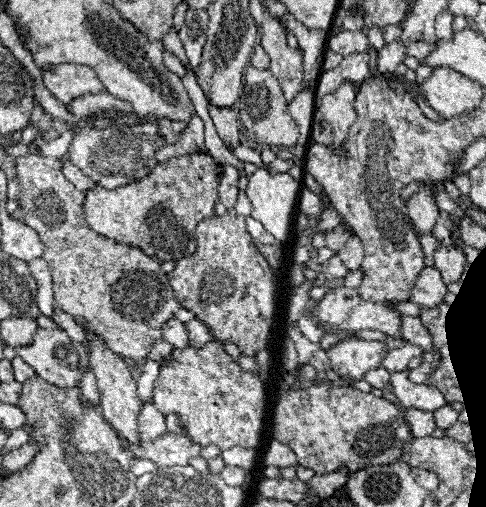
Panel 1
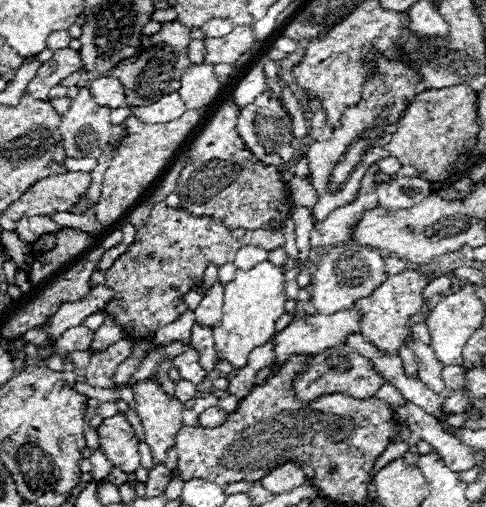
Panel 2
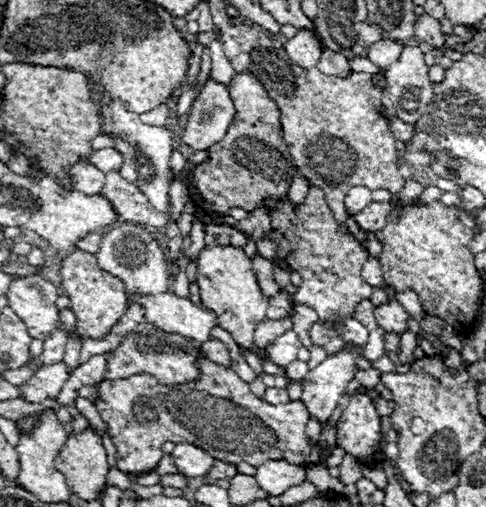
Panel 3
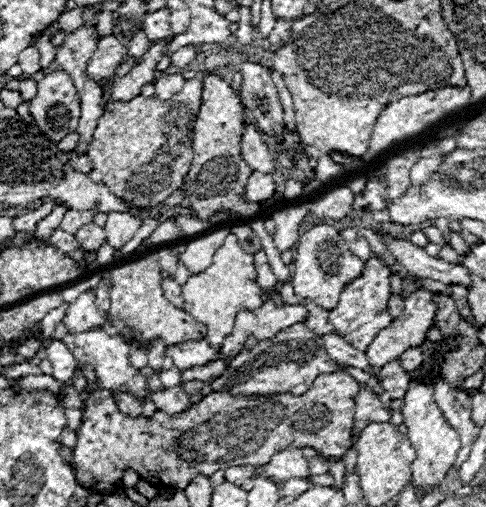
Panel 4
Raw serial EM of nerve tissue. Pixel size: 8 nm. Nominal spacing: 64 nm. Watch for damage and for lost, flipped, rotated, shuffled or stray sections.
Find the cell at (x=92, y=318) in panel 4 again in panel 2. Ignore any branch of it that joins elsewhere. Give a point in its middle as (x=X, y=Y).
(x=79, y=337)

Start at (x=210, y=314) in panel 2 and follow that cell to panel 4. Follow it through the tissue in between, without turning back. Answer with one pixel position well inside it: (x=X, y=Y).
(x=199, y=251)

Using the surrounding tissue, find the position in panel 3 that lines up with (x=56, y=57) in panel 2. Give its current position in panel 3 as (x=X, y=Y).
(x=441, y=23)

